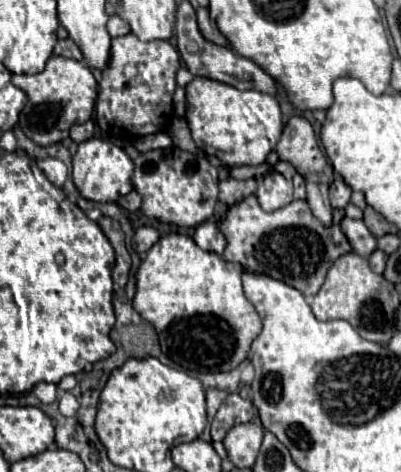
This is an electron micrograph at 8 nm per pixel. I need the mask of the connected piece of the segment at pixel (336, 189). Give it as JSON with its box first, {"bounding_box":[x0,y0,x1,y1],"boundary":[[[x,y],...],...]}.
{"bounding_box":[330,179,352,209],"boundary":[[[342,179],[332,181],[332,185],[330,185],[330,203],[332,203],[332,207],[344,209],[350,201],[350,195],[352,195],[352,189]]]}

